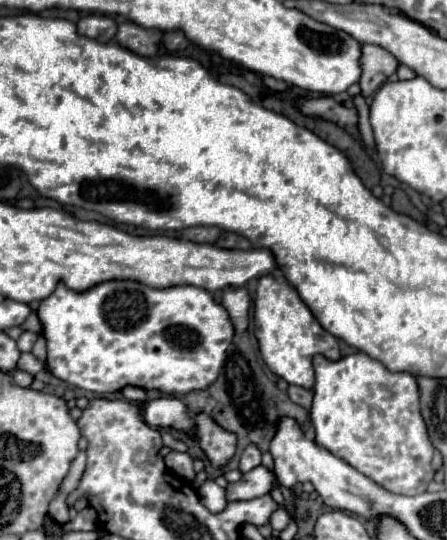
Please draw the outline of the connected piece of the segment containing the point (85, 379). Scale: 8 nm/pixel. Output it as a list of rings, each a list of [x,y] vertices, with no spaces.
[[[107,280],[79,292],[59,282],[55,292],[41,300],[37,314],[47,340],[47,366],[51,374],[75,388],[97,394],[117,392],[125,386],[139,386],[181,396],[189,390],[205,388],[217,378],[233,336],[227,312],[207,290],[197,286],[149,288],[135,280]]]

